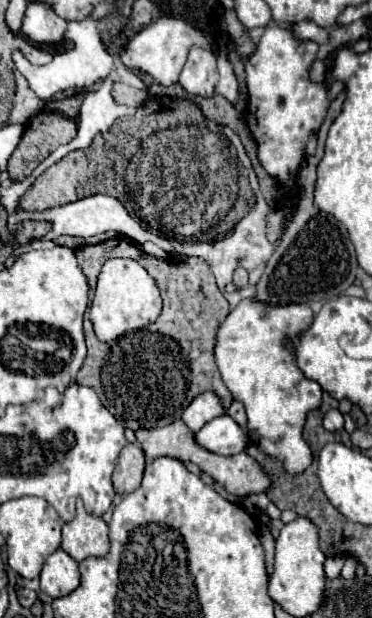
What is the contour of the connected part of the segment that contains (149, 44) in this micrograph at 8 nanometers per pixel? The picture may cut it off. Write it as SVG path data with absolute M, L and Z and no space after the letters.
M160 17L158 21L150 23L148 27L144 27L142 31L138 31L128 45L120 51L120 59L126 65L128 71L138 69L142 73L152 75L158 83L162 85L174 85L178 81L178 75L184 67L186 61L186 53L190 45L202 45L204 49L212 49L214 45L214 35L194 29L192 25L188 25L182 19L176 17Z

